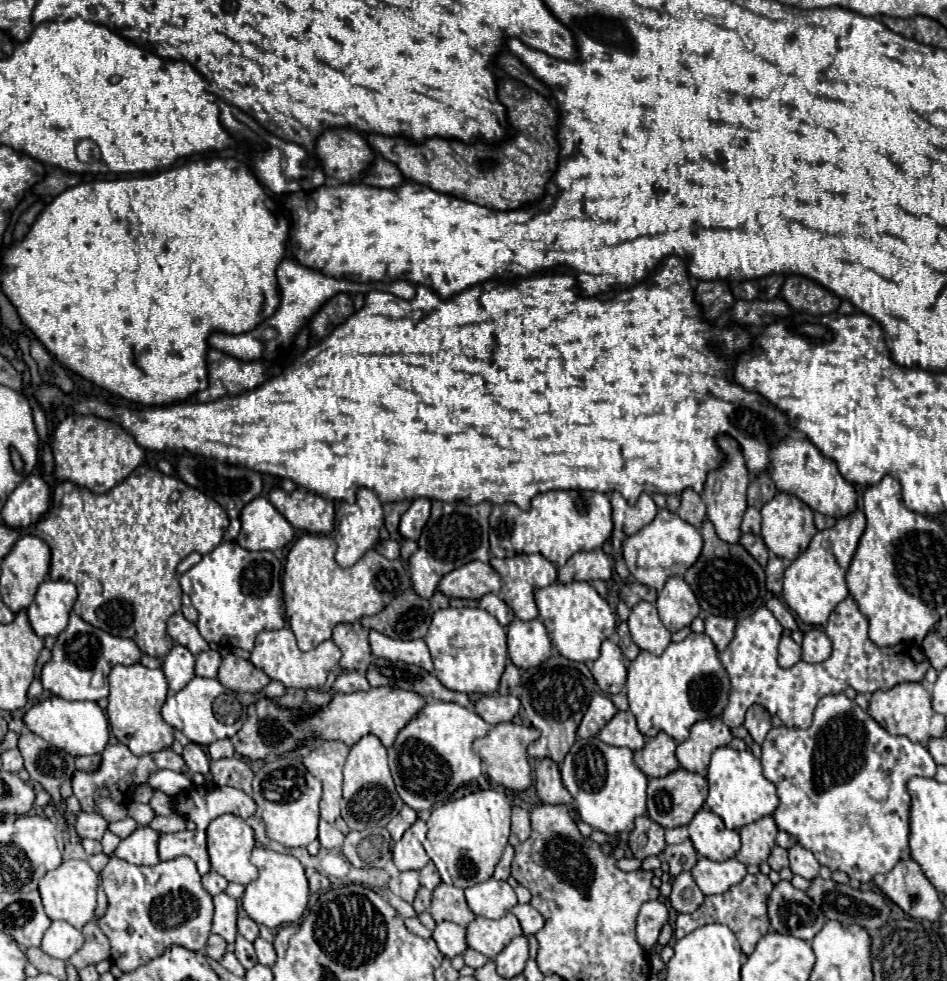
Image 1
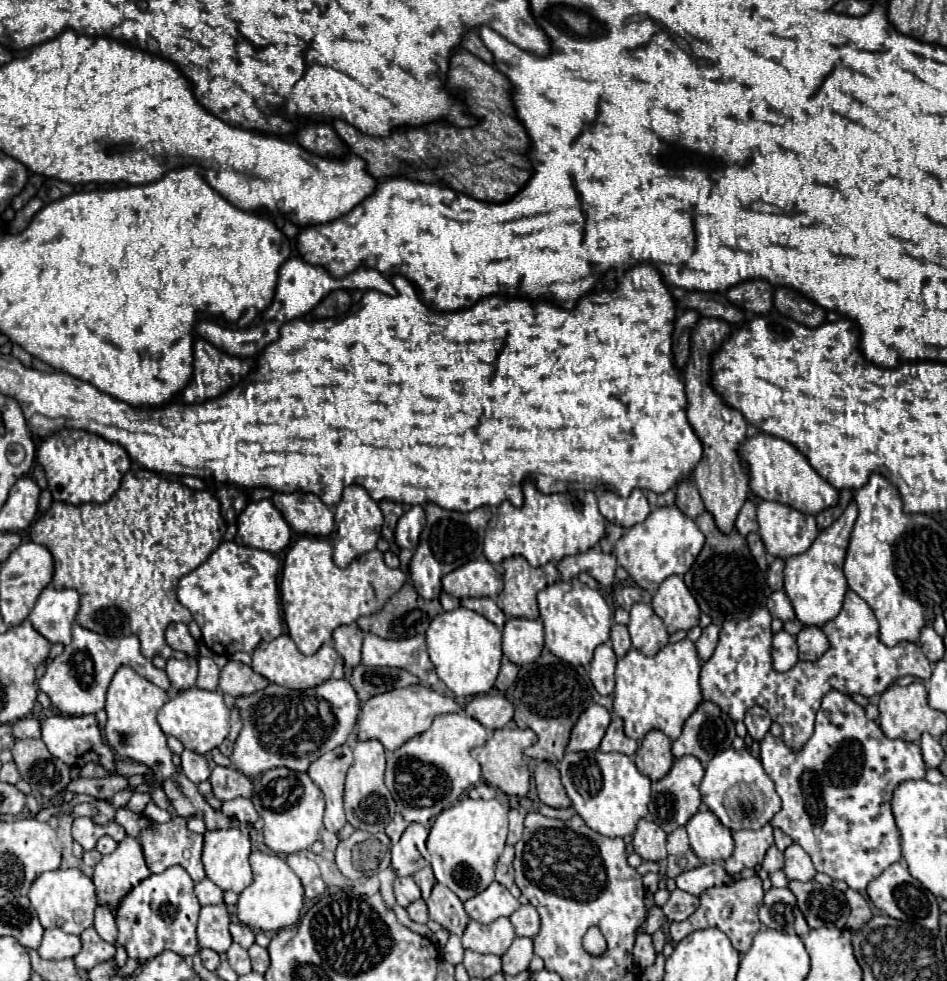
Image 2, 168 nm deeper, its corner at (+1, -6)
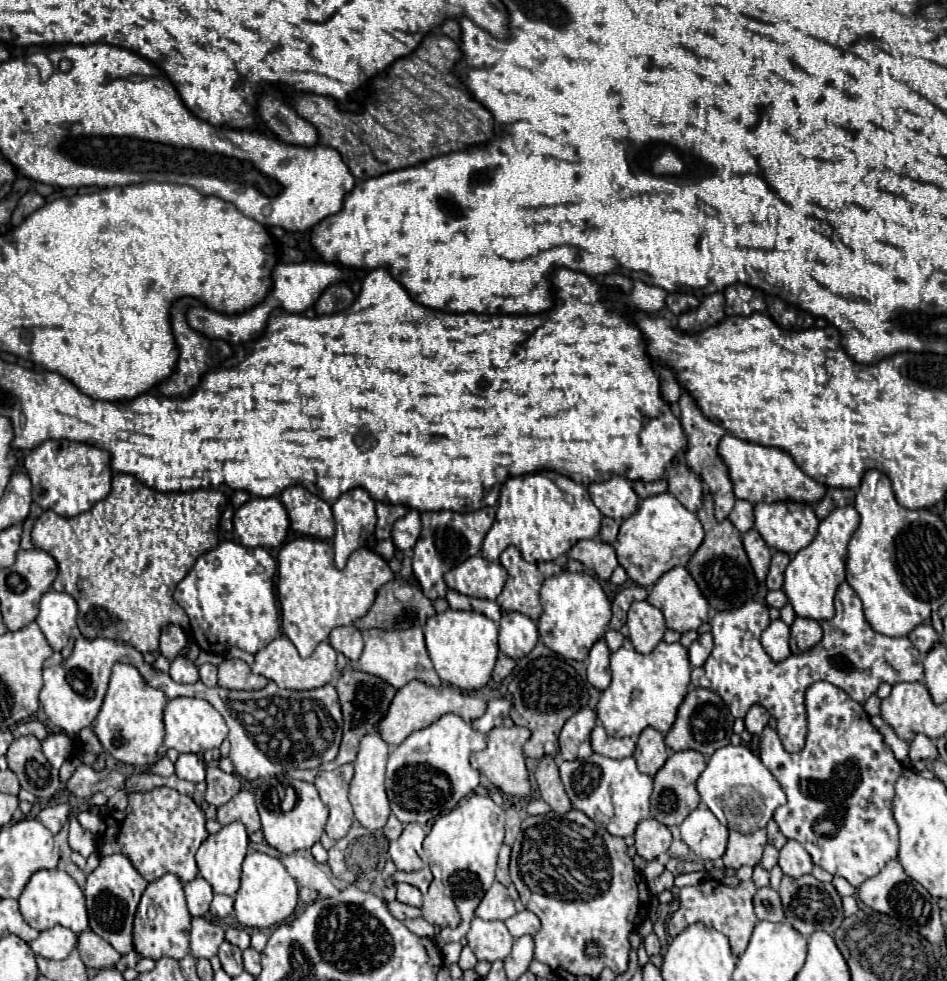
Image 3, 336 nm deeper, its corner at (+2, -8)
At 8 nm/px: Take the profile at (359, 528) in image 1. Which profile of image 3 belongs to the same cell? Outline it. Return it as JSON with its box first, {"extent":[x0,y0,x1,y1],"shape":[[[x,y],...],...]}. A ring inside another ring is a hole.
{"extent":[332,487,374,569],"shape":[[[360,487],[350,489],[332,505],[332,513],[336,519],[336,535],[332,541],[336,553],[336,567],[342,569],[350,553],[364,547],[368,537],[374,533],[374,499]]]}

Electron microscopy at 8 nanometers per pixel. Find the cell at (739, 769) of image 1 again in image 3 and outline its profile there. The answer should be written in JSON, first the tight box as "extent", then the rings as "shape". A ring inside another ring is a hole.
{"extent":[698,745,786,833],"shape":[[[726,745],[714,751],[706,769],[698,777],[698,793],[720,823],[740,833],[752,833],[766,827],[774,811],[786,803],[780,783],[746,745]]]}

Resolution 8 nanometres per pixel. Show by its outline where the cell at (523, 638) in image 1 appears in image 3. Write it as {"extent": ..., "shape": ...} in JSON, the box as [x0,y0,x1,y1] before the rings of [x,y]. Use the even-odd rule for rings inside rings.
{"extent":[498,611,538,659],"shape":[[[516,611],[502,613],[498,635],[500,651],[504,651],[512,659],[520,659],[534,649],[536,641],[538,641],[538,629],[530,617]]]}

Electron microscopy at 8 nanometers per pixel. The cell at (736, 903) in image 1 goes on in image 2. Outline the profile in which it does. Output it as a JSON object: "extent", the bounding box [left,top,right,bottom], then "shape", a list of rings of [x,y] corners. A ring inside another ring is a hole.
{"extent":[669,875,763,955],"shape":[[[755,875],[755,877],[749,877],[749,879],[741,879],[737,883],[729,883],[729,885],[723,885],[723,887],[711,887],[707,889],[701,897],[701,905],[699,909],[687,919],[687,921],[681,921],[681,923],[671,923],[669,927],[669,933],[671,933],[671,939],[673,943],[679,943],[683,941],[687,935],[691,935],[693,931],[699,931],[699,929],[707,929],[707,927],[717,927],[721,929],[733,943],[733,947],[745,955],[753,943],[753,937],[759,933],[761,929],[761,921],[759,921],[759,905],[763,903],[763,887],[761,887],[761,879]]]}

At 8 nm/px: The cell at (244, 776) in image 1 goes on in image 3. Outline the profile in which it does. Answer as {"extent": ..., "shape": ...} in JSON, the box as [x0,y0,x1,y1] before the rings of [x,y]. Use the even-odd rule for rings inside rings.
{"extent":[204,765,240,807],"shape":[[[208,765],[206,767],[206,783],[208,789],[204,793],[206,801],[214,807],[226,805],[238,791],[240,791],[240,781],[236,775],[224,773],[218,765]]]}

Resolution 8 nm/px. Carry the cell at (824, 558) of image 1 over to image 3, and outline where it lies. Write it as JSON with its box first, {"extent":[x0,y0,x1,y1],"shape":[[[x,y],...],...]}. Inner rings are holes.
{"extent":[784,505,858,621],"shape":[[[848,505],[834,509],[824,521],[820,521],[818,535],[814,541],[798,551],[784,571],[784,593],[794,607],[798,617],[808,617],[816,621],[834,617],[834,593],[838,585],[846,579],[846,547],[854,531],[858,529],[858,511]]]}

